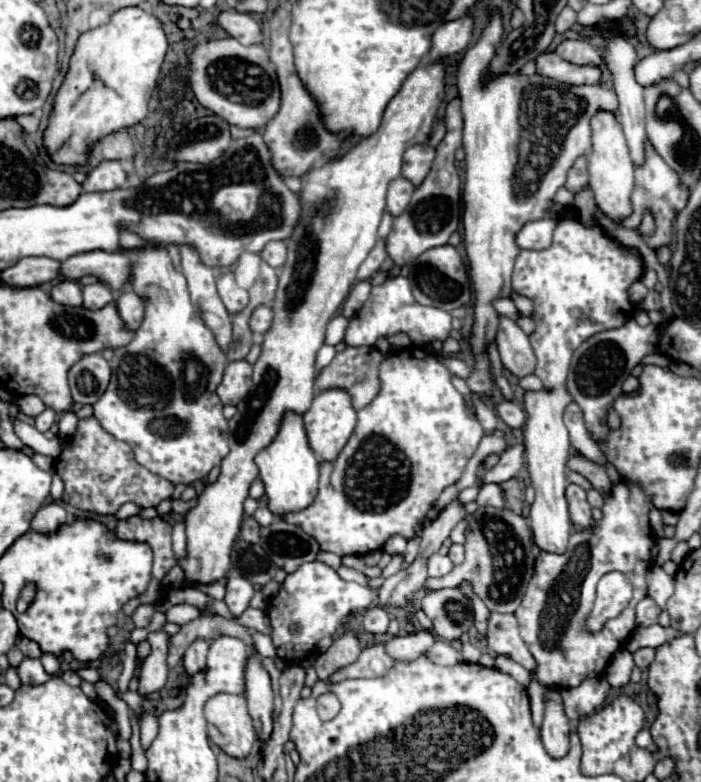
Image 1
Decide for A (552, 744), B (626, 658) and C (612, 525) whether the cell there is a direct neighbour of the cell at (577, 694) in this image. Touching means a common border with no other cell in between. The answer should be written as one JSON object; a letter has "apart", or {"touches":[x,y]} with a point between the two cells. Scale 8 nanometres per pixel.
{"A":{"touches":[564,706]},"B":{"touches":[607,681]},"C":{"touches":[581,682]}}

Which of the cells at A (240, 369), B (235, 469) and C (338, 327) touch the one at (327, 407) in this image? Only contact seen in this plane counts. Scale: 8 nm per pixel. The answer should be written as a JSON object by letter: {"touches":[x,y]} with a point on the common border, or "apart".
{"A":"apart","B":{"touches":[310,403]},"C":"apart"}

